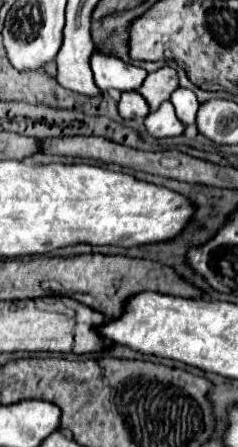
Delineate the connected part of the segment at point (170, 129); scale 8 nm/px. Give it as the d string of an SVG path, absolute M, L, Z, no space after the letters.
M165 101L157 111L149 113L145 117L145 127L147 133L153 137L175 137L181 135L185 129L185 125L177 119L171 101Z

